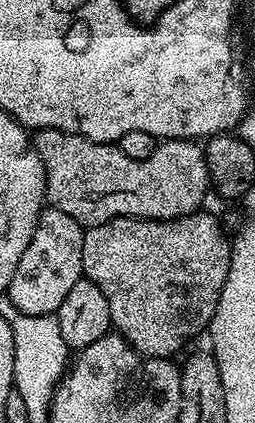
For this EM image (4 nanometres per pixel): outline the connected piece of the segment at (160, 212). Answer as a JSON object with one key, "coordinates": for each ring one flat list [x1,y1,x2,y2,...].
{"coordinates":[[62,130,36,131,32,135,31,141,33,147,37,149,39,160,43,160,43,168,45,169,45,196,48,205,59,212,67,212,67,216,71,216,71,220,75,220,83,228,110,222,112,218,154,218,155,220,163,220,164,218,182,218,188,214,196,214,202,209,201,201,204,200,205,193,208,195,211,190,204,149,193,140,175,138,162,141,158,145,157,150,151,156,147,156,147,160,131,160,131,156,124,154,120,145,108,142,96,142,90,138,84,138,78,134,63,132]]}

